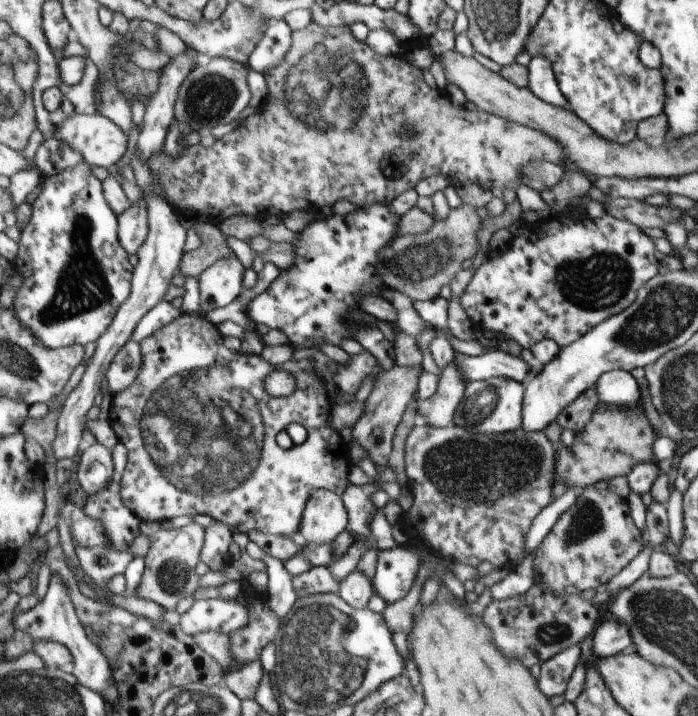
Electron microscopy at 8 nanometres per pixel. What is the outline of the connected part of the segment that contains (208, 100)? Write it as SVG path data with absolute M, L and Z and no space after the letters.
M223 57L210 58L205 65L196 65L181 81L174 100L174 120L188 124L192 130L208 132L219 124L233 122L249 104L249 88L245 81L248 66Z

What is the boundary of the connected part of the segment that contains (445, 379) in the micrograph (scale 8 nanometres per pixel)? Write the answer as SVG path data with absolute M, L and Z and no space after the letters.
M456 364L447 365L438 376L434 395L424 401L417 399L412 402L417 410L419 423L432 427L449 427L453 424L458 402L466 389L465 385Z

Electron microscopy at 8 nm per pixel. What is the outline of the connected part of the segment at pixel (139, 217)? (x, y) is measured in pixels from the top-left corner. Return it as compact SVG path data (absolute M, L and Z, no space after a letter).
M140 195L136 202L129 203L129 208L120 214L120 241L129 254L144 243L148 233L147 205Z

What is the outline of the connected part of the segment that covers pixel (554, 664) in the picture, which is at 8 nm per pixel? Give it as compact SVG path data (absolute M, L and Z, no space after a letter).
M575 645L567 647L545 662L540 663L537 684L541 684L541 692L545 692L545 696L549 696L549 698L563 694L569 676L571 676L571 672L579 660L581 660L579 647Z

